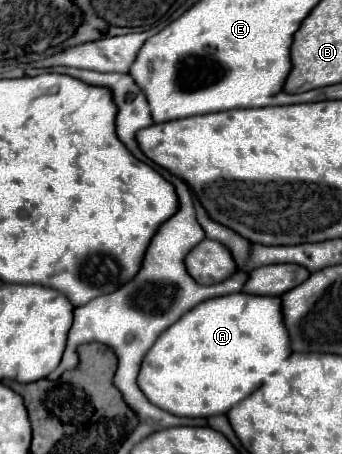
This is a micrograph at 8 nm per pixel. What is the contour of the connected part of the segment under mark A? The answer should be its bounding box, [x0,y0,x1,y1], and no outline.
[138,292,290,418]

